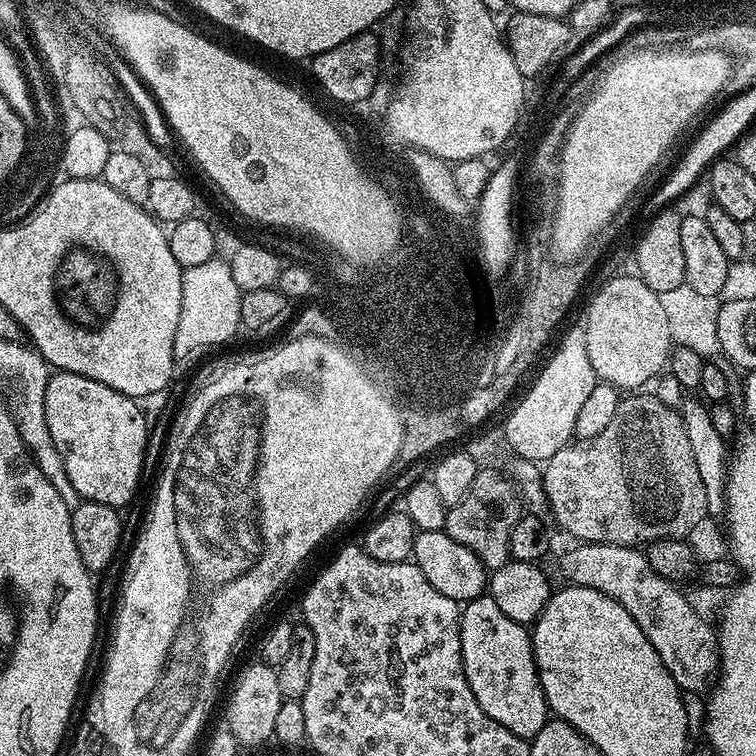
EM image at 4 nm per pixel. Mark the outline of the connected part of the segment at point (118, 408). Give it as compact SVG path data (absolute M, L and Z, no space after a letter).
M56 370L48 377L44 405L50 438L54 438L54 446L58 446L62 454L66 474L74 490L78 490L81 501L93 500L117 510L127 509L127 504L136 496L140 478L145 475L144 460L150 431L141 411L135 406L133 397L110 386L102 386L102 382L94 382L94 378L82 378L82 374Z

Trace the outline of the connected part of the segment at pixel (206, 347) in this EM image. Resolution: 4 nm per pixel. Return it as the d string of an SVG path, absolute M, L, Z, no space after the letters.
M213 258L210 262L202 262L202 266L190 266L184 269L182 274L182 314L178 314L178 331L174 334L174 358L176 359L176 364L182 366L182 364L188 364L191 360L196 360L195 362L200 362L209 355L207 354L211 348L216 348L219 344L224 344L228 339L231 338L235 332L239 333L241 331L240 326L240 297L242 295L240 287L234 282L234 274L232 273L231 263L227 259L220 260L221 258Z

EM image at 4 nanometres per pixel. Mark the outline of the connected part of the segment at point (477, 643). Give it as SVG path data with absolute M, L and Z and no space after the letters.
M490 594L467 601L460 613L460 649L464 673L478 698L478 706L506 730L531 741L550 719L550 709L540 685L540 672L532 653L532 638L523 624L506 618Z

